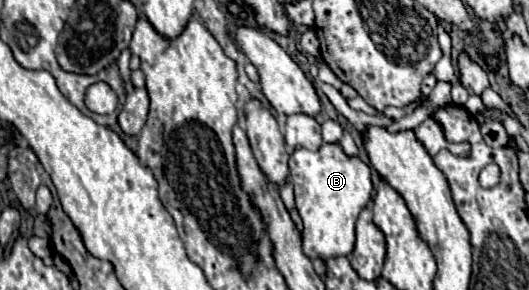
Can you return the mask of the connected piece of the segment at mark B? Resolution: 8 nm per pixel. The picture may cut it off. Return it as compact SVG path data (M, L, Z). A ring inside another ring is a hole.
M322 144L320 150L296 150L290 156L296 208L304 222L304 254L314 260L350 256L354 250L354 226L362 208L370 202L370 168L360 158L350 158L338 144Z

